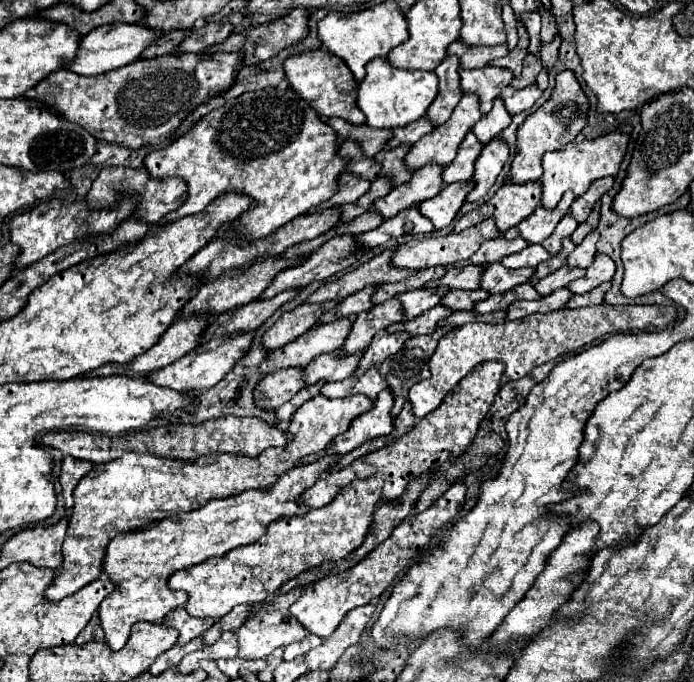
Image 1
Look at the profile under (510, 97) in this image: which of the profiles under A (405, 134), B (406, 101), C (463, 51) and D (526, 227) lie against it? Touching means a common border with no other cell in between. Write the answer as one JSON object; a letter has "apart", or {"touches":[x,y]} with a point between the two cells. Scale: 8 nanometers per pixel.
{"A":"apart","B":"apart","C":"apart","D":"apart"}

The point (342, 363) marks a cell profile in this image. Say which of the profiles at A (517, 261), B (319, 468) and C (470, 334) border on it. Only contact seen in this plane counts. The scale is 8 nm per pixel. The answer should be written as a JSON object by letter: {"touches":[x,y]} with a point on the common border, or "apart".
{"A":"apart","B":"apart","C":"apart"}

